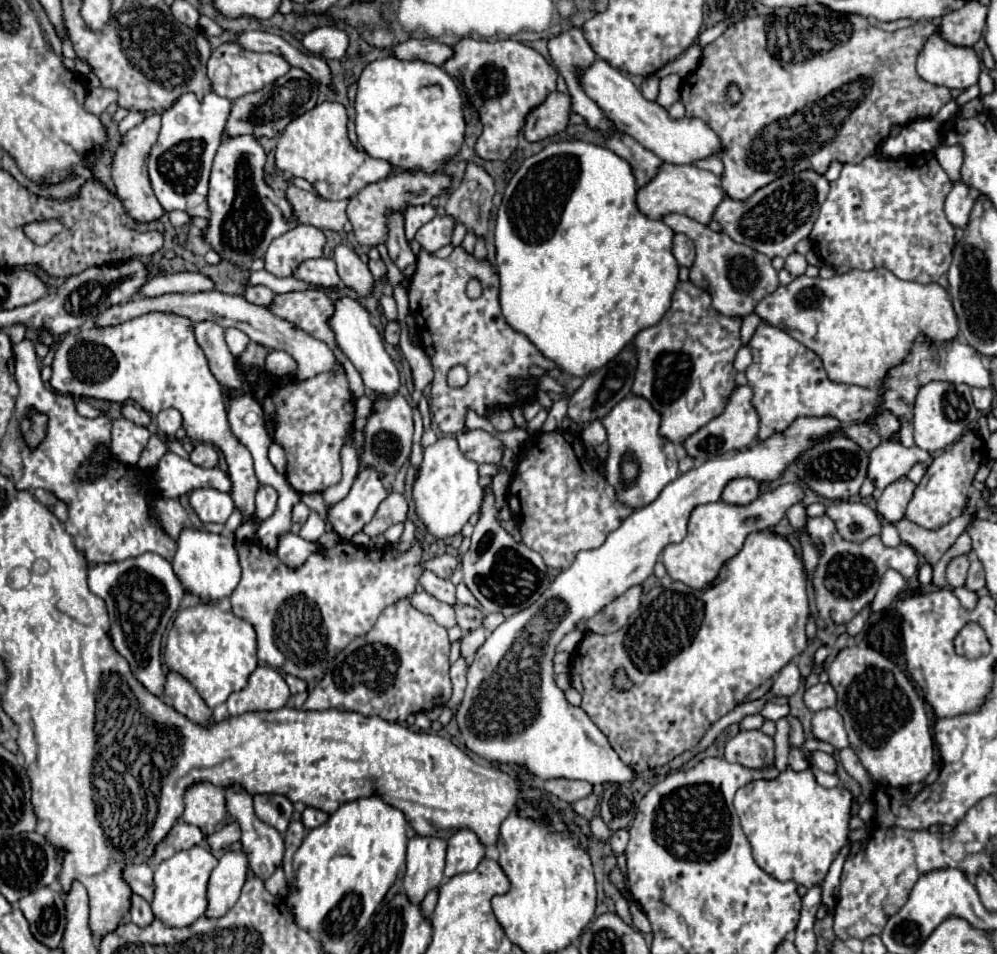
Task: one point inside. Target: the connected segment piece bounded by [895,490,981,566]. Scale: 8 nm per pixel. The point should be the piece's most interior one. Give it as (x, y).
(932, 545)

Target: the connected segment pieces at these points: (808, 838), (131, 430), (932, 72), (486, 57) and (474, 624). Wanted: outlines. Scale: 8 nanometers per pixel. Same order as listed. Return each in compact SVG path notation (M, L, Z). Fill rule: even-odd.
M787 766L773 780L755 780L739 788L735 794L735 812L741 820L741 828L745 836L751 842L753 860L761 870L765 870L775 880L793 880L799 886L811 888L825 880L827 870L835 860L835 854L839 854L843 842L847 842L851 802L853 796L843 786L823 788L821 784L817 784L811 768L803 772L795 772Z
M125 418L113 420L111 452L113 452L115 460L135 466L149 436L151 436L151 432L145 426L139 426L139 424L125 420Z
M939 28L931 34L917 58L917 72L923 80L957 90L977 84L979 70L981 60L977 52L969 46L955 46L943 40Z
M463 38L453 46L455 54L445 62L447 74L457 78L475 110L479 112L483 132L477 138L475 152L483 160L507 160L517 148L517 136L531 110L541 106L545 98L555 90L559 72L533 48L517 40L485 42L475 38Z
M455 602L453 608L455 608L455 614L457 614L457 624L463 632L469 632L469 630L475 630L475 628L483 626L483 616L485 614L483 614L481 608L467 606L467 604L461 604L461 602Z

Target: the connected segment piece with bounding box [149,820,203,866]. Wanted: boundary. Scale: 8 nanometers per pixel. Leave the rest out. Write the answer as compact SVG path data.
M175 822L175 826L169 830L169 834L155 846L155 854L151 858L151 866L157 866L161 860L171 858L179 850L189 850L191 846L199 844L203 840L203 832L191 824Z

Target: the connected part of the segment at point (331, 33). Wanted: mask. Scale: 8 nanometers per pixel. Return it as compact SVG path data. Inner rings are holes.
M321 26L321 28L305 34L301 44L313 56L321 56L325 60L331 60L331 58L337 60L337 58L345 56L349 38L343 30L339 30L335 26Z

